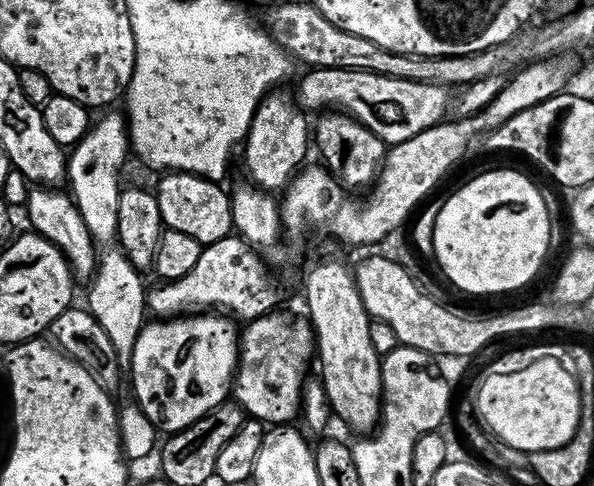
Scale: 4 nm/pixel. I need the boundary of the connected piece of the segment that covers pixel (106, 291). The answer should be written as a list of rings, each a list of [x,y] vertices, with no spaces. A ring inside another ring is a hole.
[[[122,254],[117,256],[106,257],[102,262],[102,269],[95,271],[94,282],[86,294],[84,304],[108,335],[114,348],[114,362],[126,370],[132,365],[133,346],[136,345],[136,337],[144,325],[146,290],[140,286],[137,269],[128,266],[127,257]]]

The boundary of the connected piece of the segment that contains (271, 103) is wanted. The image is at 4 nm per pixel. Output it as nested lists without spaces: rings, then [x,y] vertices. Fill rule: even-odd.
[[[273,91],[264,97],[256,107],[256,115],[248,127],[248,134],[243,141],[244,168],[253,180],[253,185],[261,189],[283,189],[289,183],[290,177],[305,163],[304,151],[310,148],[310,128],[304,125],[304,120],[292,109],[292,104],[282,93]]]

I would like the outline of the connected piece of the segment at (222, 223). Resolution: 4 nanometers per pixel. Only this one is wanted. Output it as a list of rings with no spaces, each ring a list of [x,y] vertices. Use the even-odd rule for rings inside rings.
[[[169,171],[154,188],[156,205],[165,229],[181,232],[205,246],[224,239],[233,231],[232,201],[219,183],[206,180],[190,172]]]

